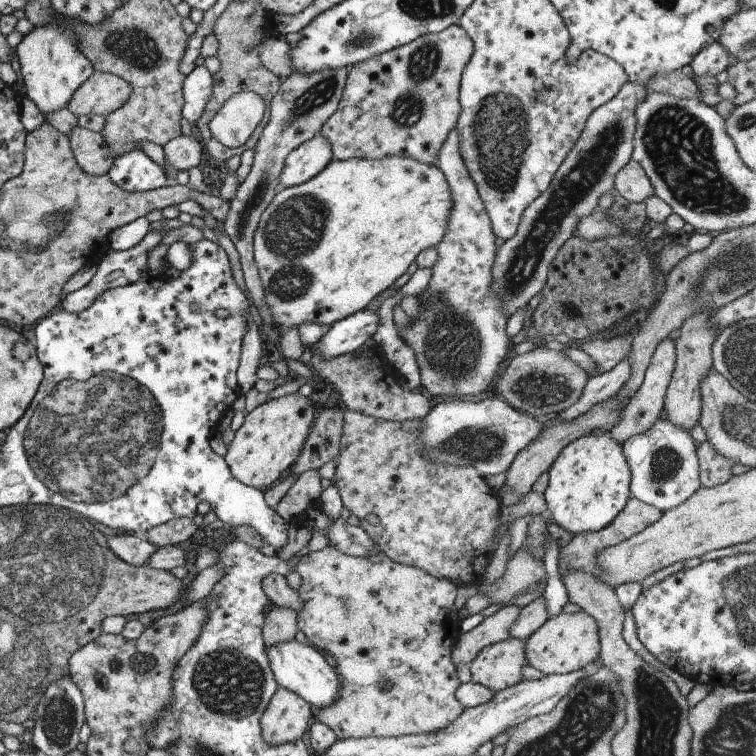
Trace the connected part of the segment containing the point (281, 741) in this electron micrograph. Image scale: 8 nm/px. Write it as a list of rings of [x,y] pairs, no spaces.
[[[279,687],[259,721],[264,743],[274,749],[301,740],[309,730],[310,718],[308,702]]]

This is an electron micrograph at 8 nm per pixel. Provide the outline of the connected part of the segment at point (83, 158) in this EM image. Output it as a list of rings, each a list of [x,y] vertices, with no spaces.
[[[78,125],[73,127],[68,138],[74,159],[85,174],[98,177],[109,173],[116,156],[105,144],[100,133]]]

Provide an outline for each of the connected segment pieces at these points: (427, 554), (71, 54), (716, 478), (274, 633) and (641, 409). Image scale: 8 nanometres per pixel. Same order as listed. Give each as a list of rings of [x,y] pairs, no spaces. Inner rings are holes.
[[[346,410],[334,486],[339,491],[343,507],[360,519],[367,536],[393,562],[417,567],[431,576],[449,579],[458,586],[481,584],[485,568],[496,550],[493,535],[499,528],[501,500],[472,466],[444,467],[424,459],[421,456],[423,445],[416,441],[420,421],[377,420]],[[368,514],[378,517],[376,526],[368,522]]]
[[[63,23],[35,27],[15,51],[22,67],[25,97],[34,102],[44,116],[67,107],[76,90],[95,72],[88,58],[77,50],[71,27]]]
[[[707,441],[698,444],[697,460],[701,487],[716,487],[733,477],[735,463],[721,456]]]
[[[269,606],[264,623],[262,637],[266,648],[291,642],[299,632],[297,613],[291,609]]]
[[[674,336],[664,338],[653,353],[650,365],[645,373],[645,380],[632,399],[621,410],[619,422],[608,432],[612,439],[622,444],[632,435],[651,431],[652,426],[660,419],[665,406],[665,395],[672,374],[675,370],[676,350]]]

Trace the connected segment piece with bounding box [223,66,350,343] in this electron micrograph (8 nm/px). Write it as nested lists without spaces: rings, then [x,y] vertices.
[[[344,66],[338,69],[323,69],[311,74],[294,71],[290,77],[282,80],[278,93],[270,104],[270,122],[266,124],[254,149],[255,158],[252,169],[244,182],[240,183],[234,199],[229,202],[229,212],[223,222],[223,230],[228,234],[240,255],[246,288],[260,313],[262,320],[260,331],[265,341],[278,343],[285,332],[273,326],[273,318],[265,304],[264,290],[253,258],[253,237],[261,215],[281,189],[279,177],[284,169],[287,155],[292,150],[298,149],[304,142],[317,136],[328,118],[334,115],[342,99],[349,70],[350,67]]]

